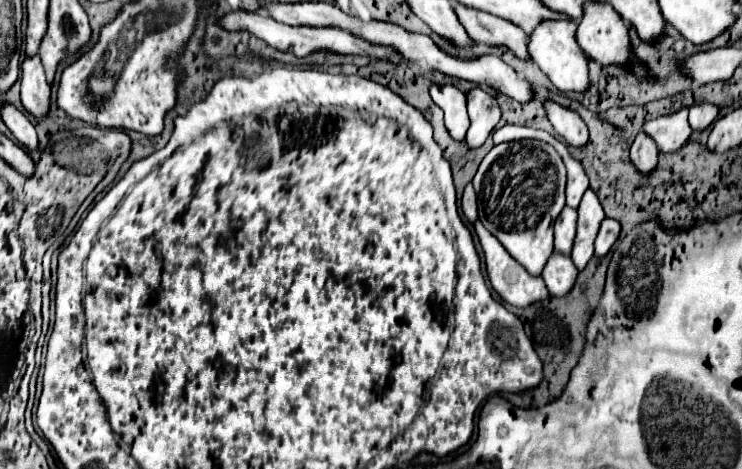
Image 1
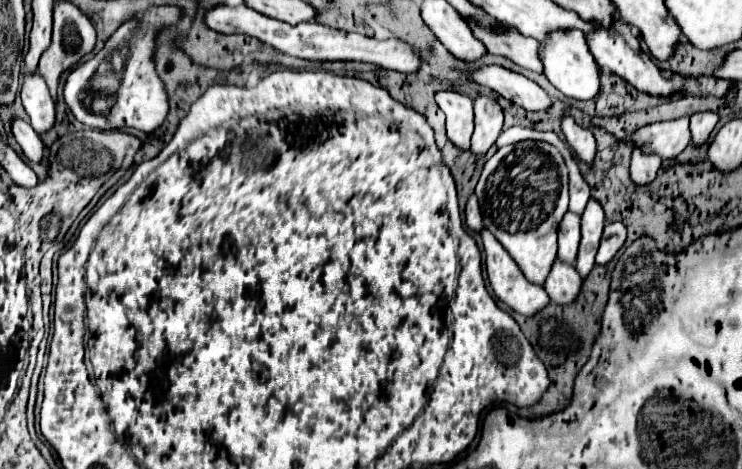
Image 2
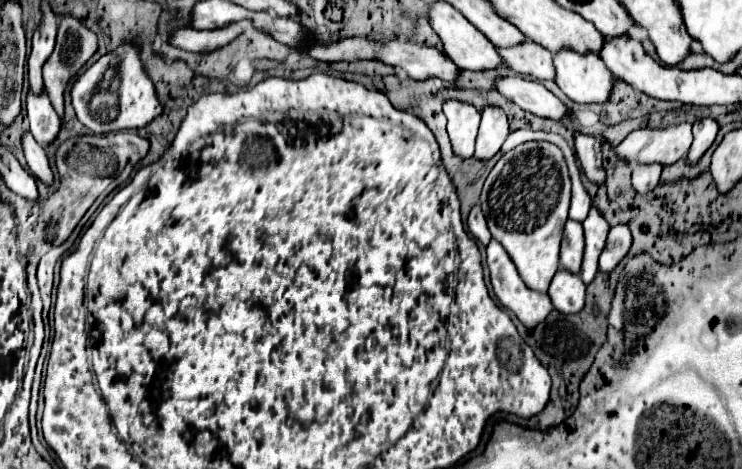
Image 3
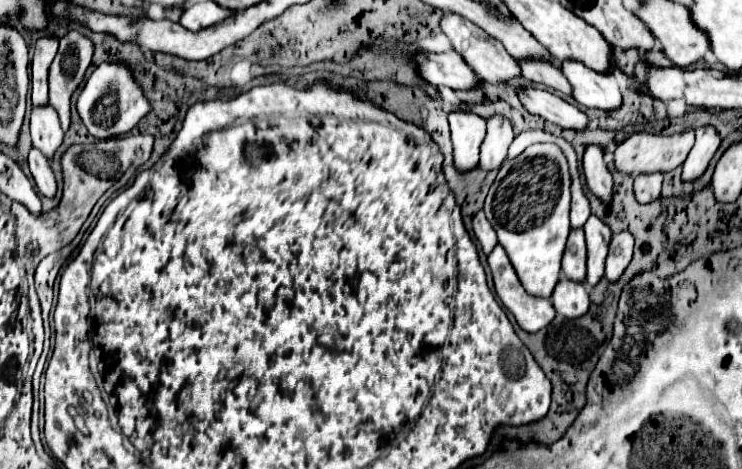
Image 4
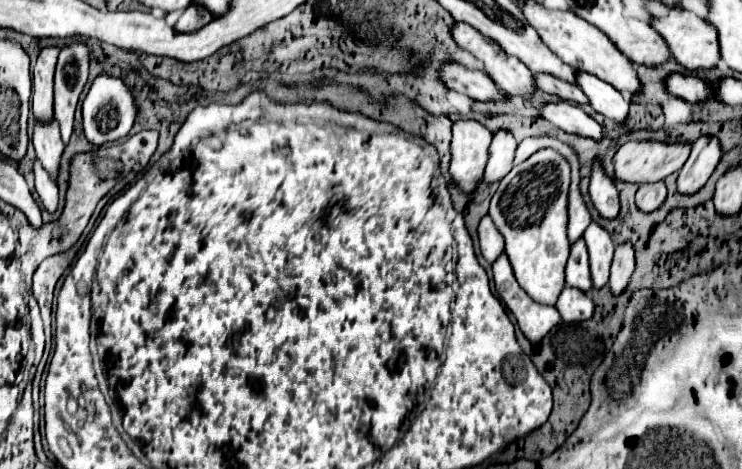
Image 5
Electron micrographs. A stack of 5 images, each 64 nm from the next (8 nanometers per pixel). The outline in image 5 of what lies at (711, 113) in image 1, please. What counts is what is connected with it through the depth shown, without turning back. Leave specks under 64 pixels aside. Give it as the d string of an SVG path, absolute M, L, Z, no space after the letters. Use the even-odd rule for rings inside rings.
M700 136L692 146L692 152L690 152L686 164L680 170L678 192L692 194L692 192L700 190L706 184L706 180L710 178L710 174L716 170L720 156L722 156L722 148L720 148L718 138Z

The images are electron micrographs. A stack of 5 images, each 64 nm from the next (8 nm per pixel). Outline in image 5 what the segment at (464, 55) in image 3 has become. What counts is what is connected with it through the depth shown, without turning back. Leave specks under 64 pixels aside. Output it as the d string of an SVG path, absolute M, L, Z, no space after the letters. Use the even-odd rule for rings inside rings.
M454 22L452 38L462 50L470 52L484 64L484 74L488 74L500 90L522 96L528 96L536 90L532 72L520 60L508 56L494 40L488 40L486 36L476 32L476 28L472 28L470 24Z

